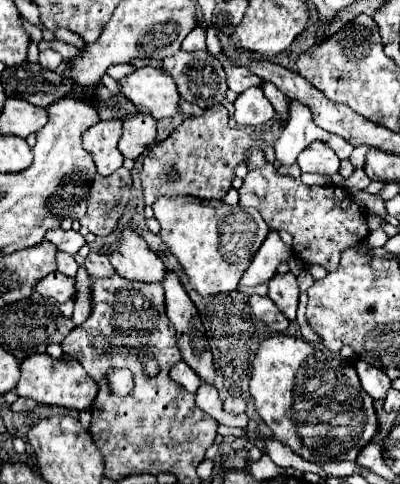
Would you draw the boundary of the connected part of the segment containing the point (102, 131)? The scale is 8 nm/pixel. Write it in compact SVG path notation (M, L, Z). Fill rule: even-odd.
M98 121L84 133L84 149L94 155L100 175L112 175L122 165L118 139L122 135L122 121Z

